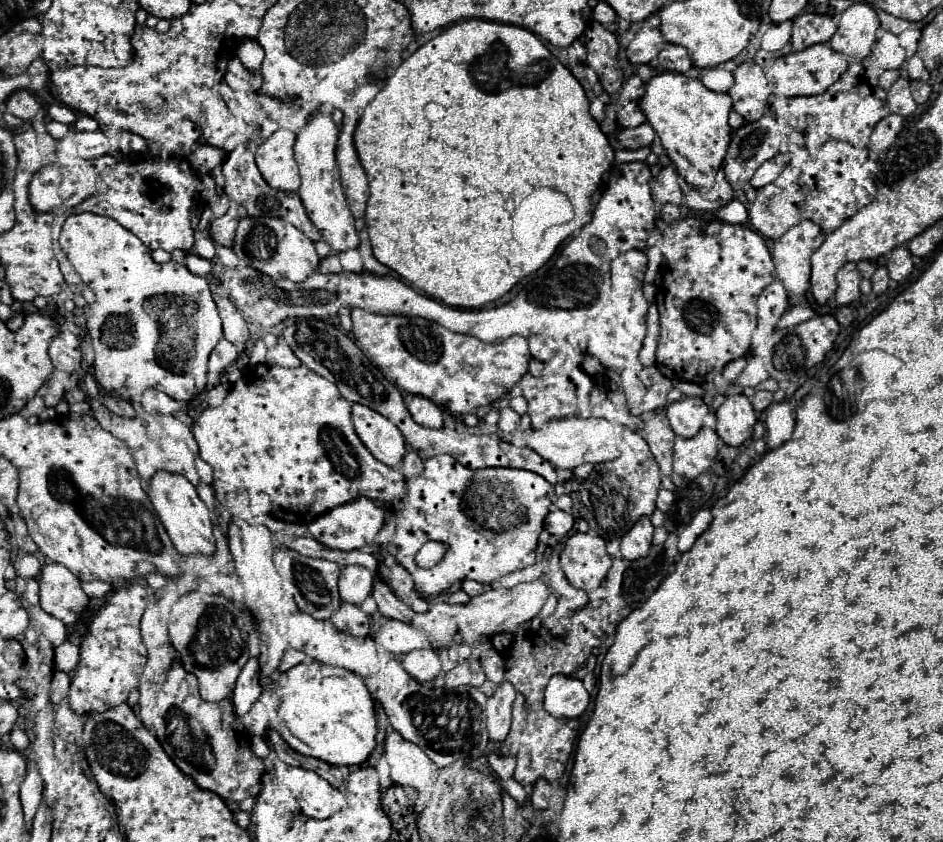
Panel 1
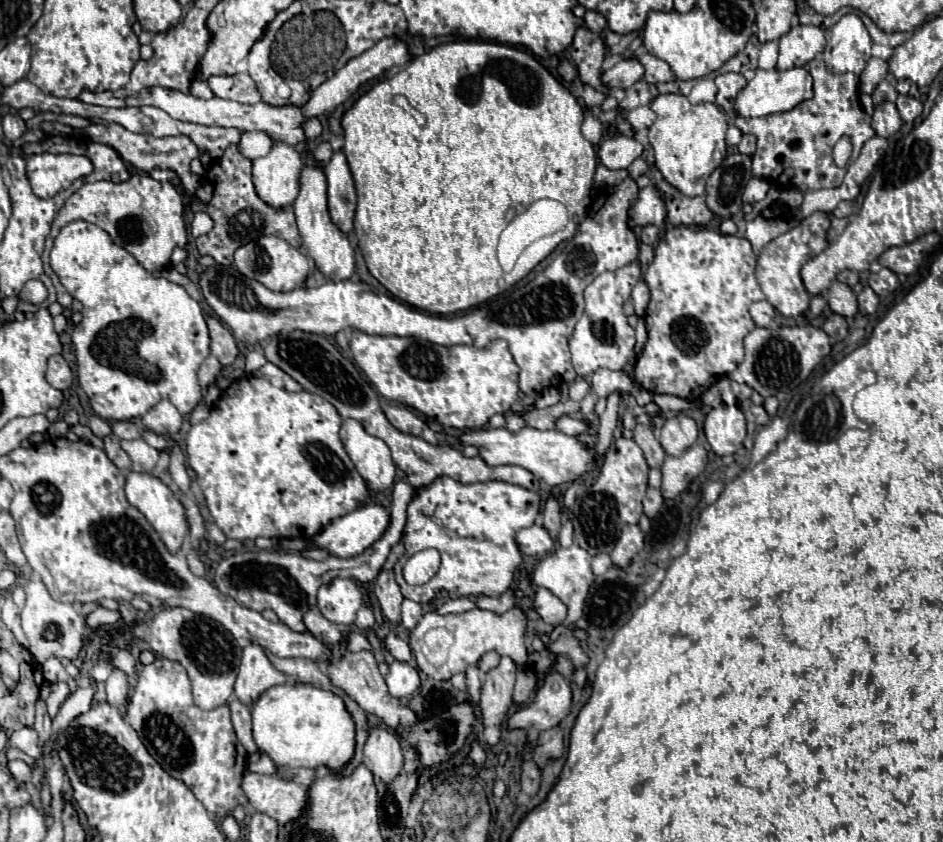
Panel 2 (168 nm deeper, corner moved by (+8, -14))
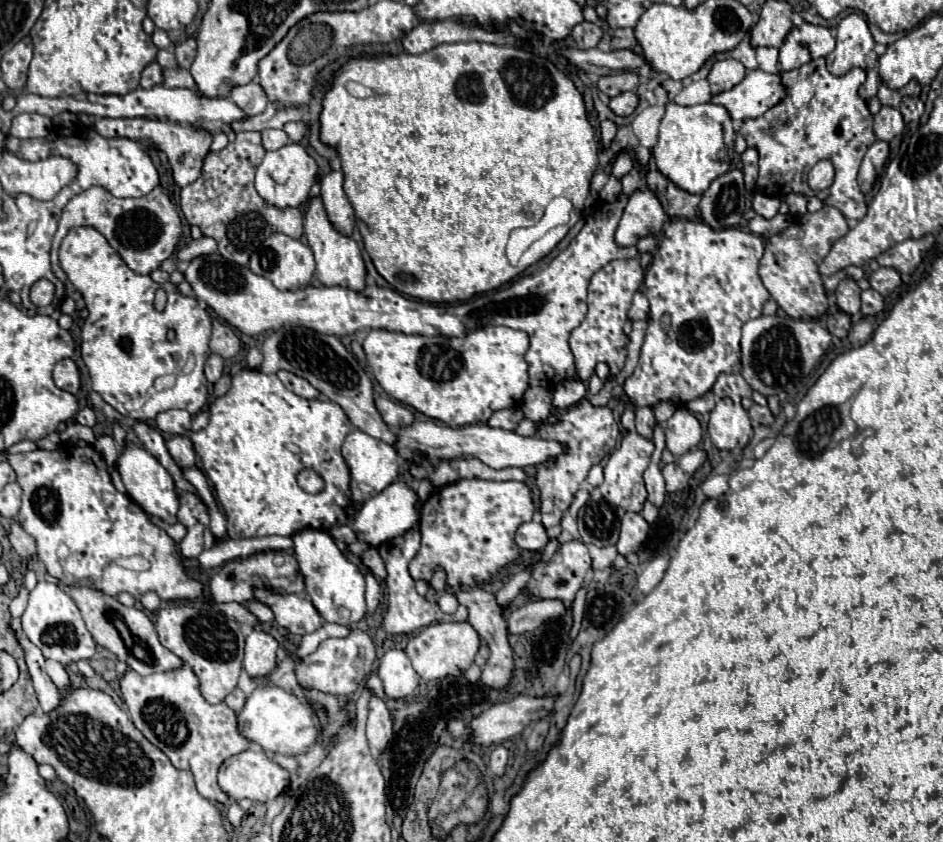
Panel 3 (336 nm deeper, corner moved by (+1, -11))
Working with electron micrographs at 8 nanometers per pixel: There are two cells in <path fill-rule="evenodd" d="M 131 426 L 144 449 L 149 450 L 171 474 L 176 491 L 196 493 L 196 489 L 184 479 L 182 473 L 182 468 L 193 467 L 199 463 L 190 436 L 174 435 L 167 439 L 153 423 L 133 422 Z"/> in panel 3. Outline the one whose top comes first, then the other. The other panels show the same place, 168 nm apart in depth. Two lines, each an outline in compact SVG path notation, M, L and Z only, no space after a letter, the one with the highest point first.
M133 422L131 426L132 431L138 437L140 444L144 446L144 449L149 450L149 453L156 457L166 471L171 474L176 485L176 491L178 493L196 493L193 485L190 485L189 481L184 479L181 466L175 463L173 457L171 457L166 435L162 434L153 423Z
M189 435L170 436L168 437L168 445L171 457L181 468L198 465L199 460Z

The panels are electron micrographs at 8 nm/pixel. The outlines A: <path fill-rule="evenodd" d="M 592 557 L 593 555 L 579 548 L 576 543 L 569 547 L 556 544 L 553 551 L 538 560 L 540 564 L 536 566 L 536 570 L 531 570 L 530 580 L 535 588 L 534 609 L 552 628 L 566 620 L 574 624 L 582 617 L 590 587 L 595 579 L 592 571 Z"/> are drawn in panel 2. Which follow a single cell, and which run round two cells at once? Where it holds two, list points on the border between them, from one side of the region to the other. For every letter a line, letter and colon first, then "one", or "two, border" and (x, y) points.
A: two, border (535, 588), (537, 586), (547, 587), (566, 606), (568, 611), (567, 620)

